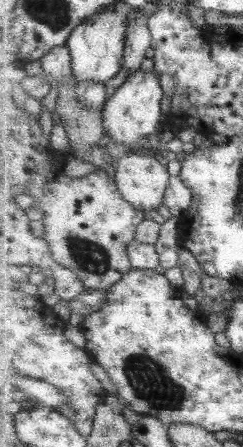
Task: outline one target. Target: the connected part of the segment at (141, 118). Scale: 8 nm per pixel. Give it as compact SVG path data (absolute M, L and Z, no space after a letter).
M138 70L130 73L128 79L110 96L104 109L104 129L111 141L130 145L146 139L152 133L158 133L160 124L163 121L162 99L164 89L160 85L162 78L160 73Z

